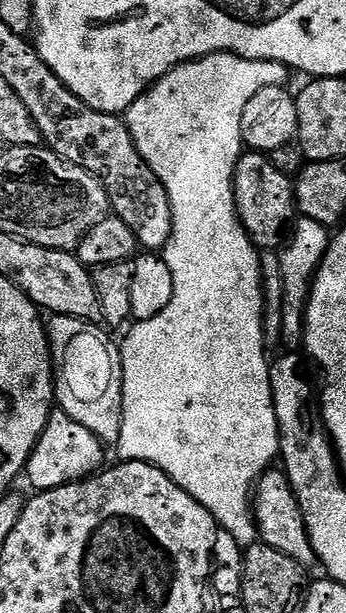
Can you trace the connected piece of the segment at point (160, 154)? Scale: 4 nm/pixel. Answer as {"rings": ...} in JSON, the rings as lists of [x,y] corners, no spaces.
{"rings":[[[210,53],[208,57],[199,57],[195,61],[187,61],[166,73],[156,81],[146,93],[142,93],[135,102],[127,108],[125,120],[127,130],[133,135],[137,151],[149,163],[149,167],[161,179],[165,191],[169,195],[169,203],[173,211],[173,231],[169,235],[169,243],[161,251],[165,263],[169,263],[169,271],[173,271],[173,299],[161,315],[153,315],[153,319],[135,321],[126,330],[127,338],[119,349],[119,357],[123,361],[123,422],[121,435],[117,442],[120,458],[123,461],[144,461],[169,475],[177,487],[189,491],[201,507],[205,507],[215,517],[216,526],[236,545],[246,547],[257,541],[255,518],[253,516],[253,486],[262,473],[267,472],[276,464],[279,457],[279,428],[277,415],[271,398],[271,367],[269,352],[263,345],[263,275],[260,265],[260,250],[251,241],[251,236],[239,221],[235,210],[235,196],[231,190],[233,175],[240,157],[245,152],[243,136],[241,135],[241,115],[245,115],[245,103],[257,95],[265,87],[286,86],[289,70],[287,66],[276,61],[254,61],[238,57],[232,53]]]}

